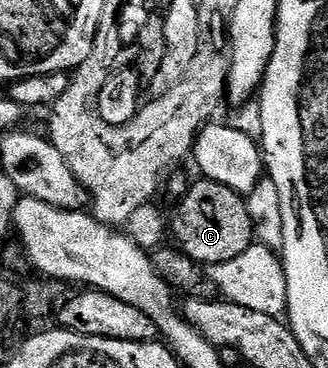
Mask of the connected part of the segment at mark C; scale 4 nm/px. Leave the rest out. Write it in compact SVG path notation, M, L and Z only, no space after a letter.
M200 177L187 190L183 203L169 218L169 234L174 245L204 267L221 264L240 256L256 241L250 220L248 199L220 182Z

